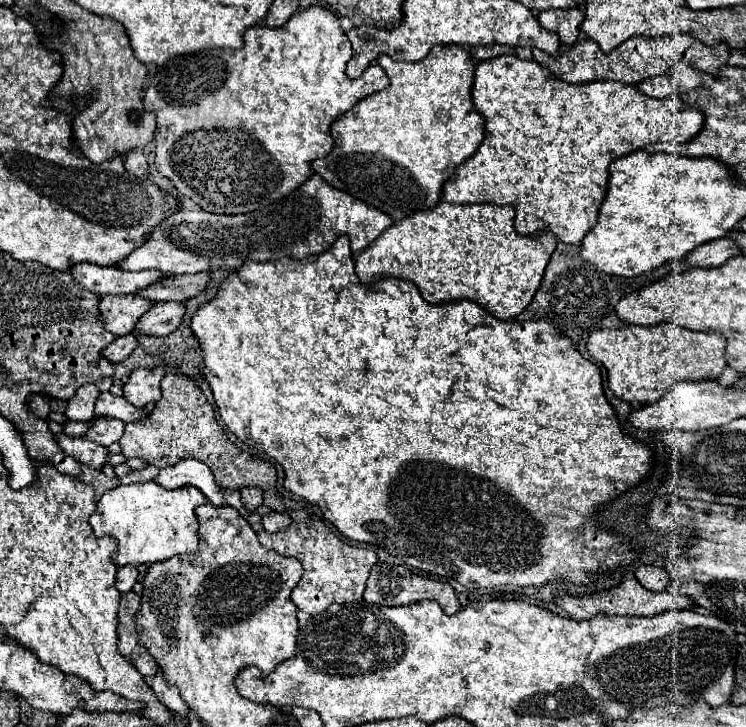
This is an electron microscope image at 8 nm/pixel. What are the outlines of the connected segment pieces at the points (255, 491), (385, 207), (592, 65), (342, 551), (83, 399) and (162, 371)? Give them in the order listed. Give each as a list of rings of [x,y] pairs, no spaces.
[[[244,487],[240,489],[242,493],[242,505],[246,511],[254,511],[256,507],[262,505],[262,489],[260,487]]]
[[[436,45],[416,63],[394,61],[388,55],[378,57],[378,65],[386,71],[390,87],[364,97],[348,113],[332,125],[336,141],[330,155],[312,163],[312,169],[332,187],[354,195],[356,199],[384,211],[394,221],[414,215],[422,209],[432,209],[442,199],[442,187],[454,169],[466,161],[484,141],[484,117],[472,103],[474,67],[476,61],[466,47]]]
[[[676,33],[676,35],[662,35],[662,37],[632,37],[624,43],[620,43],[610,53],[604,53],[598,43],[592,39],[584,39],[574,43],[570,49],[560,51],[558,55],[550,55],[540,49],[532,49],[534,61],[538,61],[542,67],[548,67],[558,79],[564,79],[566,83],[586,83],[586,81],[622,81],[626,85],[638,85],[644,79],[656,77],[666,73],[676,61],[684,61],[696,69],[704,69],[708,73],[716,73],[718,67],[726,65],[730,49],[726,45],[704,45],[702,41]]]
[[[310,513],[308,523],[290,523],[284,531],[266,533],[262,531],[262,545],[278,551],[284,557],[294,557],[304,567],[304,577],[292,591],[292,601],[304,613],[316,615],[324,611],[330,603],[352,603],[360,601],[366,589],[366,579],[374,567],[376,551],[372,547],[354,547],[336,537],[324,521]]]
[[[86,383],[78,389],[78,395],[68,403],[66,417],[70,421],[90,421],[94,417],[94,401],[98,399],[96,383]]]
[[[138,367],[130,373],[128,383],[124,385],[124,399],[134,407],[142,409],[148,403],[160,399],[160,381],[166,375],[166,367]]]

